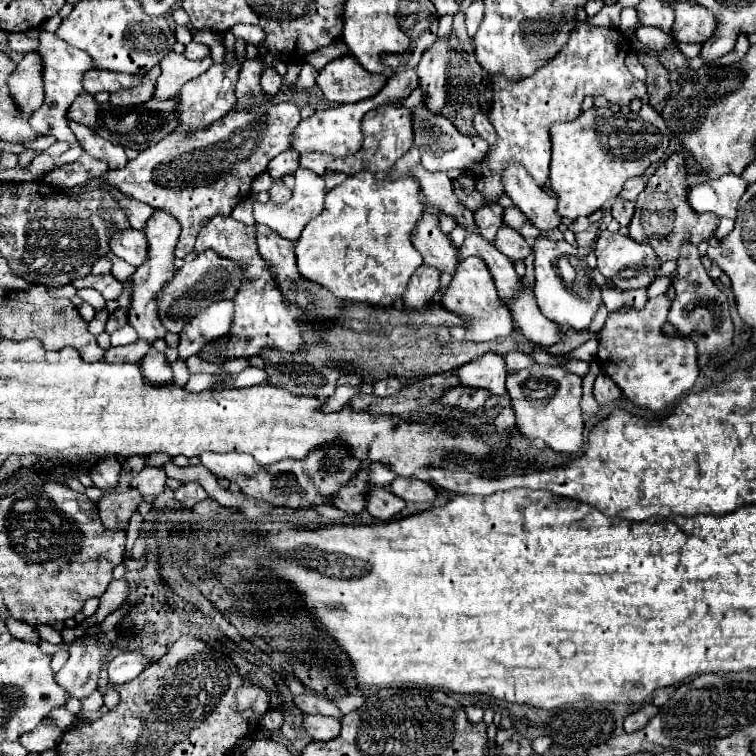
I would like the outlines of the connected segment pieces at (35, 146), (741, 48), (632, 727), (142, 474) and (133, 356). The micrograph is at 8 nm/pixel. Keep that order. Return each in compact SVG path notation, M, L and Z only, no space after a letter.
M41 135L39 137L35 137L33 141L29 141L29 143L25 141L25 143L21 143L21 145L23 145L25 149L31 149L36 152L43 152L47 150L50 146L55 144L56 142L57 140L53 139L53 137L51 136Z
M739 35L737 37L737 43L735 43L735 49L731 51L731 53L727 53L725 57L723 57L723 65L731 65L731 63L737 63L747 51L749 51L749 47L751 47L751 43L749 43L749 39L747 39L747 35Z
M635 711L635 713L631 713L631 715L625 719L623 727L625 727L627 733L633 733L633 731L643 729L643 727L647 725L647 721L649 721L649 717L647 717L643 711Z
M145 467L143 471L139 471L139 475L133 477L131 485L137 487L137 491L141 495L159 495L165 489L165 471L161 467Z
M133 343L133 345L125 345L125 347L109 347L105 353L105 361L115 361L115 357L121 357L123 361L141 361L143 355L147 353L147 349L141 343Z

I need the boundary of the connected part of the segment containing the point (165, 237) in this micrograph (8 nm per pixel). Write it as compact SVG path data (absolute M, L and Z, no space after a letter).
M157 209L145 223L145 235L147 235L149 251L147 251L147 261L143 265L139 265L137 271L133 273L133 303L131 303L131 311L129 311L129 325L139 333L141 339L155 341L157 337L165 337L165 333L167 333L167 329L163 327L163 323L159 319L157 301L159 301L163 287L175 275L173 261L175 261L175 247L177 247L179 235L181 235L181 227L179 227L179 221L169 211Z

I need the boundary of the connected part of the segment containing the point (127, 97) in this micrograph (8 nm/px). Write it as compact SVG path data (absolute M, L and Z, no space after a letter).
M159 67L147 71L143 77L141 77L141 83L127 89L127 91L117 91L117 93L111 93L111 103L113 105L119 105L119 107L125 107L125 105L137 105L137 103L145 103L151 99L153 91L155 91L155 79L159 75Z

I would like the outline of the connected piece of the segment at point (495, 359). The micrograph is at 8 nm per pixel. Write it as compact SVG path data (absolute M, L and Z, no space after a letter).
M485 353L473 359L467 365L455 369L461 385L469 387L483 387L489 389L493 395L505 395L505 359L495 353Z

